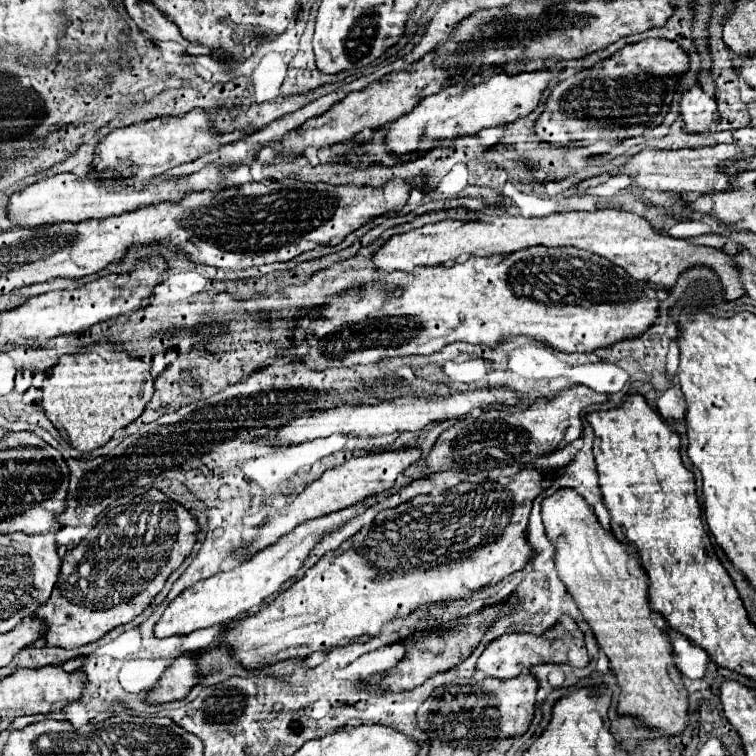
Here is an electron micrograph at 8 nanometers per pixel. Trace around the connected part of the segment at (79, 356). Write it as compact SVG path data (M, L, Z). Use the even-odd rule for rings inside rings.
M100 338L76 354L60 356L44 382L42 408L60 434L80 452L106 444L116 430L134 422L154 394L154 378L144 358L132 358L122 342Z

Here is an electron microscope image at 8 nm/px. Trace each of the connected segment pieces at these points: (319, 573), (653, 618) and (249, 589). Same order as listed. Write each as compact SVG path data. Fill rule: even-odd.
M524 468L520 472L516 472L514 476L508 476L508 478L498 478L498 480L486 480L486 482L480 482L480 484L474 484L474 482L460 482L458 486L438 494L438 496L432 496L432 494L422 494L422 496L416 496L396 508L390 508L390 510L382 510L372 524L364 526L360 532L356 532L348 542L350 546L344 548L340 546L338 550L332 550L332 552L326 552L306 574L304 578L300 578L298 582L294 582L288 590L284 590L280 596L276 596L276 600L272 600L270 604L266 604L260 612L256 612L254 616L248 616L248 618L242 618L242 620L234 620L230 626L228 626L228 632L224 636L224 644L228 644L236 658L246 666L246 668L262 668L264 664L274 664L278 660L284 660L284 658L296 658L296 656L310 656L312 652L316 650L326 650L330 646L344 646L348 642L366 642L366 638L374 638L380 634L382 626L396 620L396 618L406 618L410 616L416 608L430 608L430 606L436 606L436 604L448 604L452 600L460 600L460 598L468 598L472 592L480 590L480 588L486 588L486 586L496 586L500 580L504 580L506 576L510 576L512 572L524 568L524 564L528 562L530 558L530 548L526 544L526 526L528 526L528 514L530 514L530 508L532 508L532 500L544 490L542 484L544 484L546 476L534 468Z
M560 488L552 496L542 500L542 520L544 520L546 536L554 546L556 572L560 580L566 584L574 602L578 604L584 620L590 624L600 648L606 652L610 666L618 676L618 684L620 684L618 712L642 718L646 726L658 730L662 736L680 734L688 724L686 718L688 692L672 660L666 622L658 612L650 608L650 598L648 598L650 578L642 568L642 564L638 562L638 554L634 546L620 542L612 532L604 530L594 510L586 506L586 500L574 494L574 490L570 488Z
M366 498L366 500L362 500L362 502L354 504L354 506L348 506L348 508L340 510L340 512L332 512L332 514L326 514L322 518L308 520L308 522L296 526L286 536L282 536L276 544L268 546L266 550L256 552L254 556L250 556L250 560L244 560L240 566L236 566L232 570L226 570L226 572L218 572L218 574L214 574L214 576L210 576L206 580L200 580L194 586L186 588L164 610L162 618L154 626L154 634L158 638L164 638L164 636L172 636L172 634L190 634L194 630L208 628L208 626L214 626L214 624L226 624L228 620L234 620L238 614L246 612L248 608L264 602L266 598L276 594L286 580L296 576L296 572L300 570L300 566L304 564L304 560L308 558L312 548L322 538L326 538L334 530L342 528L360 510L366 510L368 500L370 498Z

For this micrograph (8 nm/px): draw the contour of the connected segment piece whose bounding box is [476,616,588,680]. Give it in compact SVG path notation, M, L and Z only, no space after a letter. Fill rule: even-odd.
M568 616L560 618L558 626L546 634L534 636L534 634L506 634L500 636L496 640L492 640L484 652L480 654L478 662L476 662L476 672L482 676L490 676L490 678L514 678L518 674L528 672L530 666L534 664L544 664L544 662L566 662L570 666L586 666L588 664L588 654L586 654L586 646L584 646L584 636L578 630L576 622Z

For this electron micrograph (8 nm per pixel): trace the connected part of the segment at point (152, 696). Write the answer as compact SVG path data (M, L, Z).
M182 654L174 660L170 668L164 670L156 688L148 694L150 704L162 704L170 700L182 700L190 692L190 688L198 684L198 670L190 660L190 654Z

